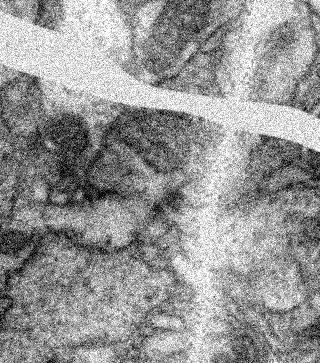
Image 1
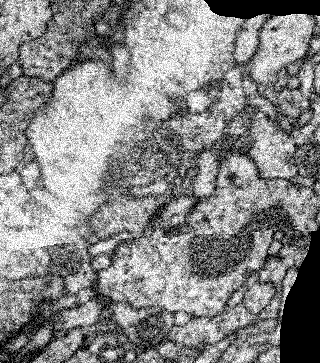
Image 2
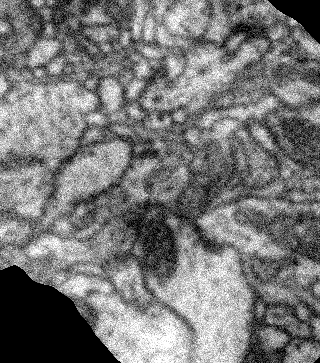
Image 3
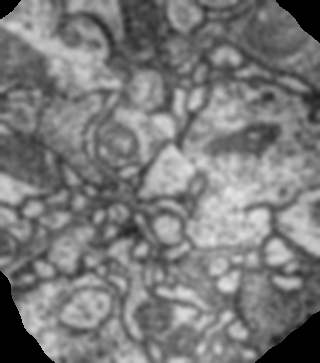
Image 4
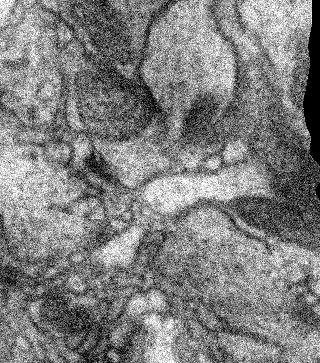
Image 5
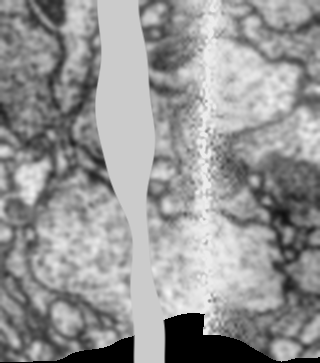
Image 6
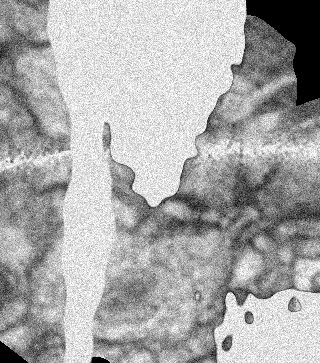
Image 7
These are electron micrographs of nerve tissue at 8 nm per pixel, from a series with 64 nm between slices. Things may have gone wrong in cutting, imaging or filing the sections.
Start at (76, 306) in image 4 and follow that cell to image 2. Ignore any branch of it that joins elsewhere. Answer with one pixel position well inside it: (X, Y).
(188, 255)

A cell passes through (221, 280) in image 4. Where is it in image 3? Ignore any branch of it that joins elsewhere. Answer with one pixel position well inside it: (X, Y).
(43, 50)

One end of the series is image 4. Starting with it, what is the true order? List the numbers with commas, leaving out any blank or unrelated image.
4, 3, 1, 5, 6, 7, 2

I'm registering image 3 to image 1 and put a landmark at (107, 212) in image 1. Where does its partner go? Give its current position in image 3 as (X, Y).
(87, 183)

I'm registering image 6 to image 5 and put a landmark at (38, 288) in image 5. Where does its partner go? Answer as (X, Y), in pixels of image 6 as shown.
(0, 265)

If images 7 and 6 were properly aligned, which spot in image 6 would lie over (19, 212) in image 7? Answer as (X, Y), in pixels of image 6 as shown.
(244, 254)

